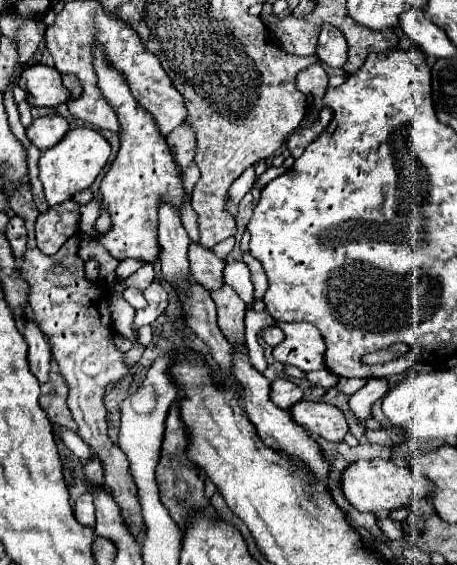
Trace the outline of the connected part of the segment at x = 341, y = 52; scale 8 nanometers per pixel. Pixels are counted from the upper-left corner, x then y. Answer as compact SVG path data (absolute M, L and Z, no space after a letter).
M322 24L320 36L318 36L318 52L320 60L328 64L330 68L342 68L348 60L348 44L338 28L332 28L330 24Z

